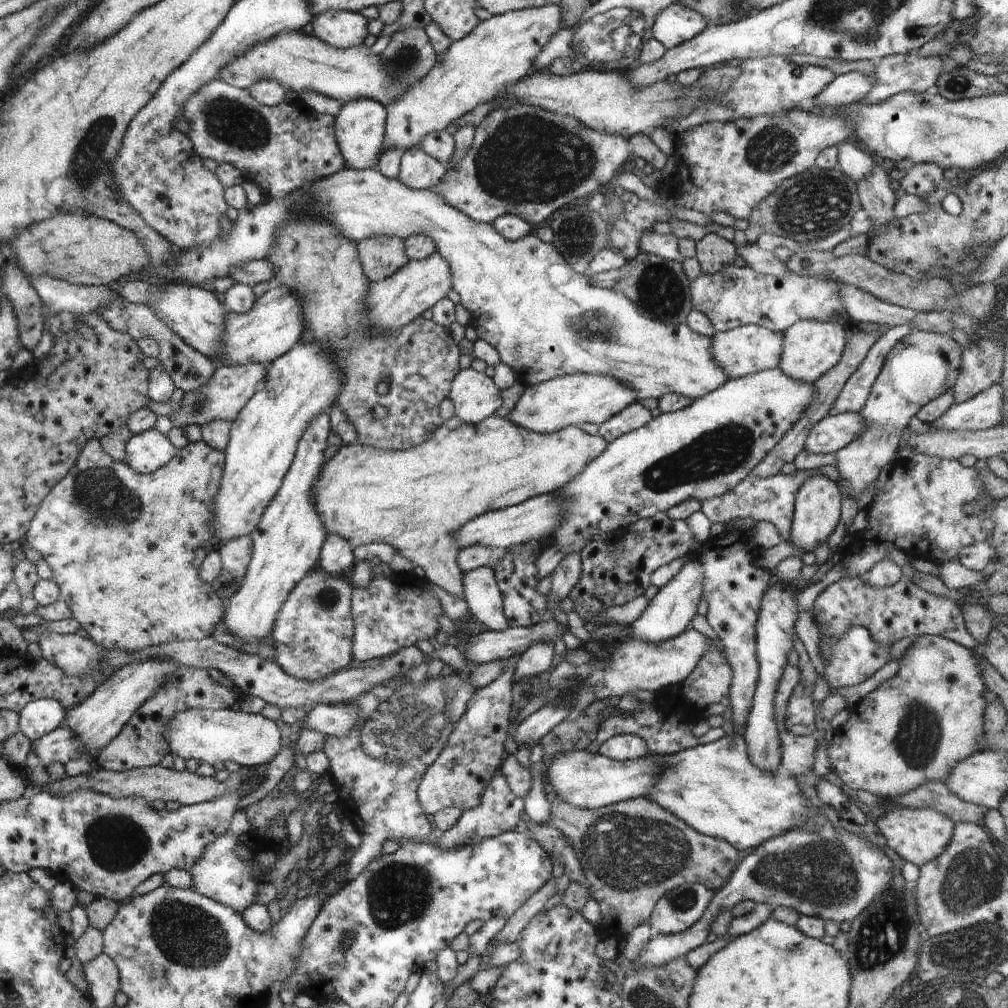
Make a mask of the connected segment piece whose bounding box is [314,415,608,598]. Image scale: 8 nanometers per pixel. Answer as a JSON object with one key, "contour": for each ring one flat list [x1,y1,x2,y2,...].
{"contour":[[454,415,452,418,445,420,432,434,433,435,421,445,416,445,405,451,389,451,386,449,367,447,366,445,360,444,360,442,356,442,354,445,342,444,336,454,324,464,318,482,316,482,314,486,314,500,316,501,316,510,318,510,320,520,323,522,328,535,334,534,340,536,340,538,347,540,353,549,360,545,370,543,390,545,396,553,401,554,406,560,413,562,416,567,423,568,425,577,430,583,438,585,440,588,446,590,446,592,462,598,463,572,457,563,457,556,460,550,457,542,453,539,457,534,457,530,473,518,483,515,488,511,508,508,534,498,535,496,560,491,566,483,575,479,591,460,598,458,600,454,606,450,608,443,607,440,604,440,604,437,598,433,595,435,587,434,578,426,567,426,552,434,540,434,515,425,512,421,508,420,508,418,499,418,494,415,476,424,466,424]]}

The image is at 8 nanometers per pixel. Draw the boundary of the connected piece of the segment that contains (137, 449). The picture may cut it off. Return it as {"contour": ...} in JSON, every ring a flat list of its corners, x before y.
{"contour":[[152,428,130,437,125,446,124,462,137,473,152,474,171,462,174,447,166,435]]}

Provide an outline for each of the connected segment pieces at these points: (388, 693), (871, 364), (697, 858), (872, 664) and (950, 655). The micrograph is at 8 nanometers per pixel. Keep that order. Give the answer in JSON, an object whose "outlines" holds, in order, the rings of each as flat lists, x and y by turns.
{"outlines":[[[424,655,424,660,410,667,402,678,386,681,370,687,346,704,357,708,357,724,354,730,344,736,325,735,324,754,329,760,328,775,339,799,337,806,340,816,348,818,362,837,361,845,346,860,346,878,356,878,371,860,380,856,383,843,393,838,428,838,432,825,420,806,417,790,430,764,440,756,449,734,464,716,471,696,476,692,471,683,474,663,466,663,460,673,448,669,438,656]],[[896,325,876,340,856,372,848,378,844,388,841,389,835,405,829,411,830,415,859,413,864,408,888,353,901,338,907,336,910,330,911,326]],[[646,797,626,799,590,810,573,807,570,803,554,803,549,822,572,842,572,848,589,884,591,900,600,905,602,923,594,928,601,938,626,938,633,928,649,920,654,905,664,893,680,885,700,883,714,891,720,890,730,880,731,874,741,861,739,850,729,842,696,832,684,821]],[[850,627,840,641,830,641,827,645,833,650,830,659,822,659,825,663,824,680,832,689,853,687,868,680,879,668,882,668,890,659,889,646,878,643,864,627]],[[920,635,913,640,913,643,903,652,901,658,900,670,896,676,883,682,874,692,870,691,866,696,847,707,850,717,842,726,834,730,833,740,827,748,828,756,831,760,831,768,853,790,866,790,882,799,892,799,901,797,927,782,945,782,955,767,956,763,966,760,977,752,979,740,984,734,983,727,986,700,984,699,984,690,987,686,981,678,981,668,979,667,978,654,965,646,954,642,953,640,938,635]]]}

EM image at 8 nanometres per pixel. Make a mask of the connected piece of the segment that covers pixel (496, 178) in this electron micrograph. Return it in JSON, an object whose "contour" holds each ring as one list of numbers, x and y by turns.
{"contour":[[517,104,514,107,507,109,500,107,489,112,488,116,486,116,484,120,480,122,480,125,475,128,475,137,473,138,473,143,468,149,466,156,453,169,448,170,445,178,441,181,441,184,438,185,438,188,436,188,436,192,438,195,442,195,443,199,446,200,447,203,450,203,452,207,461,210,465,215,468,215,476,222,492,224,499,216,508,214,523,218,532,226,538,226,538,224,542,224,546,218,550,218,550,215,554,211,566,206,571,200,584,198,584,196,592,196,592,194,602,191,605,184,611,182,615,174,624,170,626,167,624,164,631,165,632,158,630,155,631,151,629,150,628,140,623,136,609,135,586,128,575,118,551,113,541,108,522,104]]}

